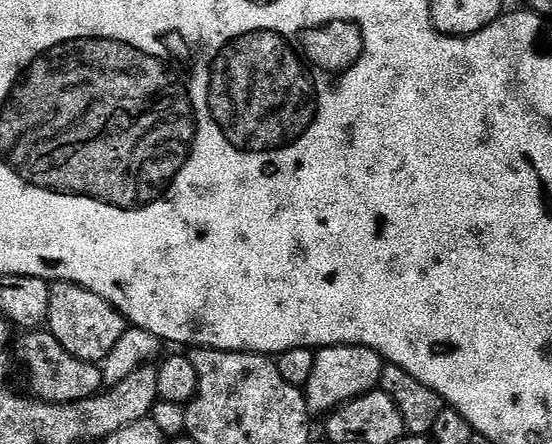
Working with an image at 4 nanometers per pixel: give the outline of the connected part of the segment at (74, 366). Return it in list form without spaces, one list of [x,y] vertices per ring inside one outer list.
[[[30,331],[23,337],[26,338],[16,345],[16,361],[30,372],[30,385],[39,393],[35,394],[43,402],[55,405],[85,403],[103,392],[103,370],[95,362],[81,361],[76,355],[69,353],[53,333]]]

